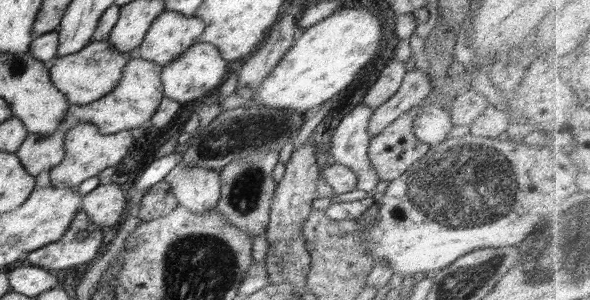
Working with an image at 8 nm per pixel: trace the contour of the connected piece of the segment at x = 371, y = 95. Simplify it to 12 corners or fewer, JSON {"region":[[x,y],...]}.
{"region":[[393,56],[363,103],[374,110],[392,98],[407,73]]}

